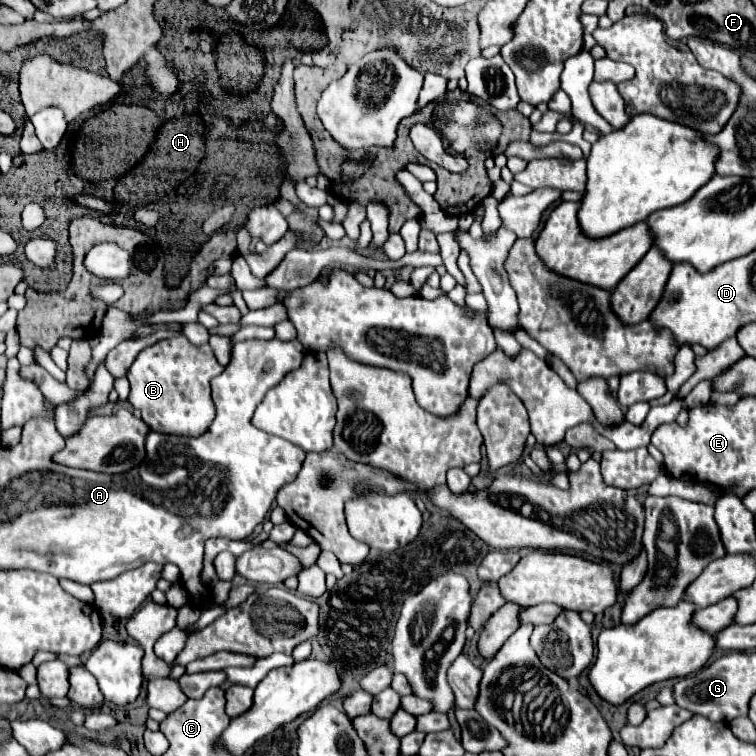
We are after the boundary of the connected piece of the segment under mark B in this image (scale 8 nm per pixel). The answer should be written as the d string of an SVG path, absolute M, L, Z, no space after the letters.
M185 337L157 341L155 345L143 349L131 365L127 375L131 383L129 403L141 411L143 421L153 427L153 431L197 437L209 429L209 423L215 417L209 381L221 371L223 367L209 345L195 347Z

